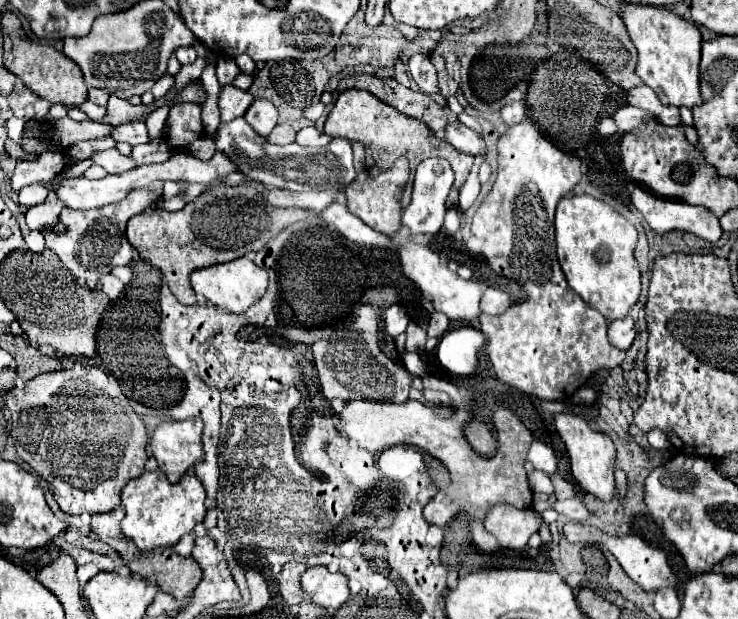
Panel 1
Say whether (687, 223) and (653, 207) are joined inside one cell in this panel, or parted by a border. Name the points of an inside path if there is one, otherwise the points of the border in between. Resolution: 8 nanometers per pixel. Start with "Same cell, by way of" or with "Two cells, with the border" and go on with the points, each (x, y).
Same cell, by way of (670, 219)

